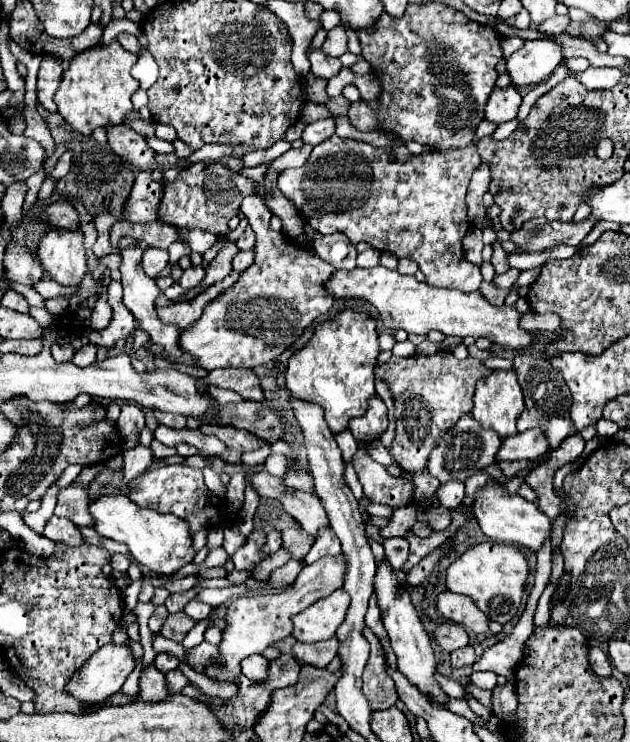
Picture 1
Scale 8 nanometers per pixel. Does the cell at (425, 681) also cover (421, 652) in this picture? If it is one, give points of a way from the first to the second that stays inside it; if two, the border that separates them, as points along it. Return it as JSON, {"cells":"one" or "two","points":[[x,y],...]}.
{"cells":"one","points":[[425,667]]}

